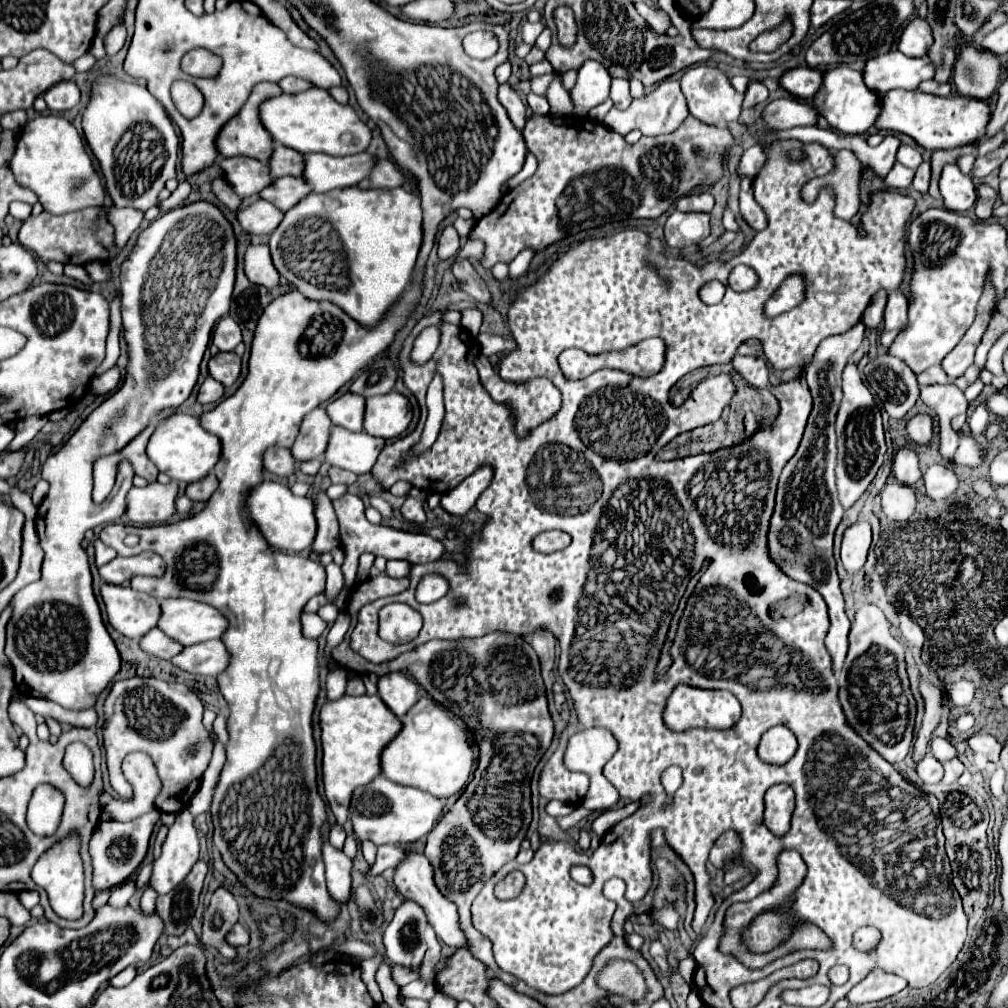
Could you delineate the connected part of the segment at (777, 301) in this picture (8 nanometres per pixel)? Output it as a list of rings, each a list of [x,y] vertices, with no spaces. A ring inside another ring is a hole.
[[[787,279],[783,287],[771,297],[767,303],[767,315],[779,315],[789,311],[789,307],[797,307],[803,299],[803,285],[799,279]]]

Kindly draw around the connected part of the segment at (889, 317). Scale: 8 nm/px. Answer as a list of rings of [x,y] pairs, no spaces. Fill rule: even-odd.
[[[903,291],[889,293],[883,319],[883,333],[881,333],[883,347],[889,347],[889,343],[897,337],[897,333],[907,325],[907,309],[909,309],[909,297]]]

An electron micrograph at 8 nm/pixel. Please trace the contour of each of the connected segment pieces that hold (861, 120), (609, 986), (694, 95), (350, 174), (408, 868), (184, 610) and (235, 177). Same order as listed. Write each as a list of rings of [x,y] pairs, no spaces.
[[[845,65],[835,67],[831,71],[825,71],[825,81],[819,93],[813,99],[815,107],[819,107],[821,117],[829,121],[829,125],[841,133],[865,133],[867,129],[873,127],[877,121],[877,115],[881,113],[881,99],[875,91],[865,87],[863,83],[863,73],[849,69]]]
[[[611,959],[597,973],[597,987],[601,987],[611,995],[621,995],[633,1003],[641,1001],[647,993],[647,985],[641,969],[625,959]]]
[[[695,65],[691,69],[687,69],[687,73],[681,77],[681,91],[687,99],[689,105],[689,113],[693,117],[697,117],[699,121],[707,123],[707,125],[719,125],[725,127],[731,121],[737,121],[739,113],[741,113],[741,103],[743,103],[743,95],[737,93],[729,79],[725,77],[725,73],[721,73],[717,67],[707,67],[707,65]]]
[[[311,153],[305,155],[303,177],[311,183],[315,193],[327,193],[331,189],[359,185],[359,181],[369,177],[377,159],[379,157],[373,153],[357,153],[349,157]]]
[[[409,853],[407,859],[403,859],[403,861],[399,863],[399,867],[395,869],[393,881],[395,881],[397,891],[399,891],[405,899],[415,899],[415,901],[421,903],[421,907],[427,911],[429,923],[433,925],[437,937],[439,937],[443,943],[447,943],[447,945],[453,947],[453,949],[469,949],[469,941],[467,941],[467,937],[465,937],[465,933],[463,933],[463,929],[461,929],[461,925],[459,925],[459,911],[457,911],[455,903],[451,903],[449,899],[445,899],[445,897],[441,895],[441,891],[439,891],[437,885],[435,885],[433,873],[435,873],[435,869],[433,869],[433,865],[429,863],[427,857]]]
[[[165,599],[161,601],[161,607],[163,615],[159,619],[159,629],[185,647],[209,639],[221,639],[229,627],[229,621],[223,613],[201,601]]]
[[[251,157],[219,159],[219,167],[223,169],[225,179],[241,197],[259,195],[267,185],[273,183],[269,165]]]

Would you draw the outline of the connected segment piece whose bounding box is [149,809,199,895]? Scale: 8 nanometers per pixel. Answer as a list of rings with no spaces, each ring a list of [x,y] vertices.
[[[189,809],[175,813],[175,823],[169,827],[167,839],[163,843],[161,857],[153,863],[153,875],[149,885],[163,895],[179,885],[195,861],[199,859],[199,837],[193,825],[193,815]]]

